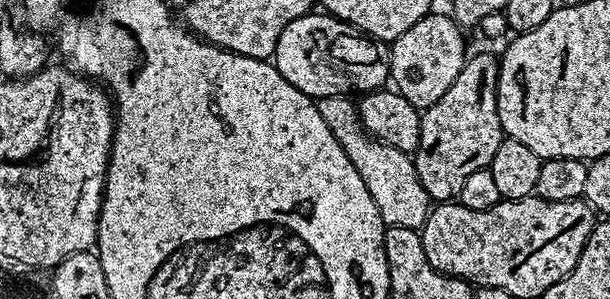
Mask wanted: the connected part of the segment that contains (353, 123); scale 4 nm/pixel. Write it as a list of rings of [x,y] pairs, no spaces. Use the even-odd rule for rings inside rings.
[[[348,96],[319,99],[318,105],[322,112],[322,120],[326,120],[326,128],[334,132],[346,156],[350,156],[350,164],[358,168],[358,176],[362,176],[370,196],[374,196],[374,204],[378,204],[378,212],[385,227],[397,226],[419,231],[428,218],[430,199],[421,181],[418,180],[413,159],[398,148],[373,138],[361,124],[357,103],[351,102],[352,100]]]

